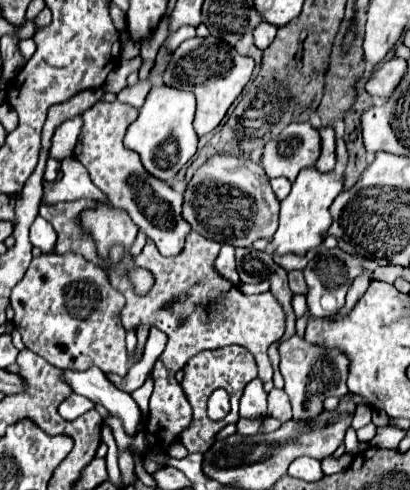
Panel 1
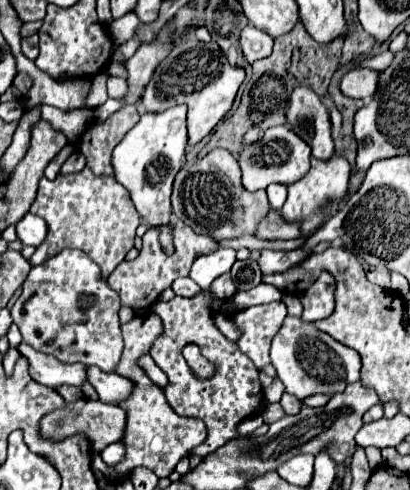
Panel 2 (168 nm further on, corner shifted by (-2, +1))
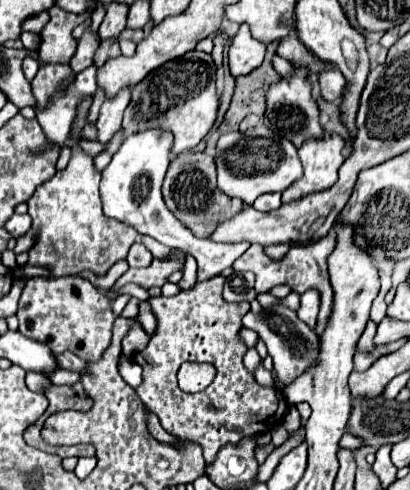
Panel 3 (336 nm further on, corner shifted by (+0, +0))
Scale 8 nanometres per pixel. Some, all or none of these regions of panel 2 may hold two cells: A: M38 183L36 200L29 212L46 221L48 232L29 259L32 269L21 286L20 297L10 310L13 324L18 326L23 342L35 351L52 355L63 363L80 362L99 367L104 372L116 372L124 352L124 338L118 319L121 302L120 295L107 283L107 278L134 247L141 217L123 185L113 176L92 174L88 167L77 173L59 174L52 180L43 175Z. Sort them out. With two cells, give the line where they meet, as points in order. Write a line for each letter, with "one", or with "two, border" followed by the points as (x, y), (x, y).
A: two, border (33, 266), (57, 254), (64, 248), (71, 247), (81, 250), (106, 278)

